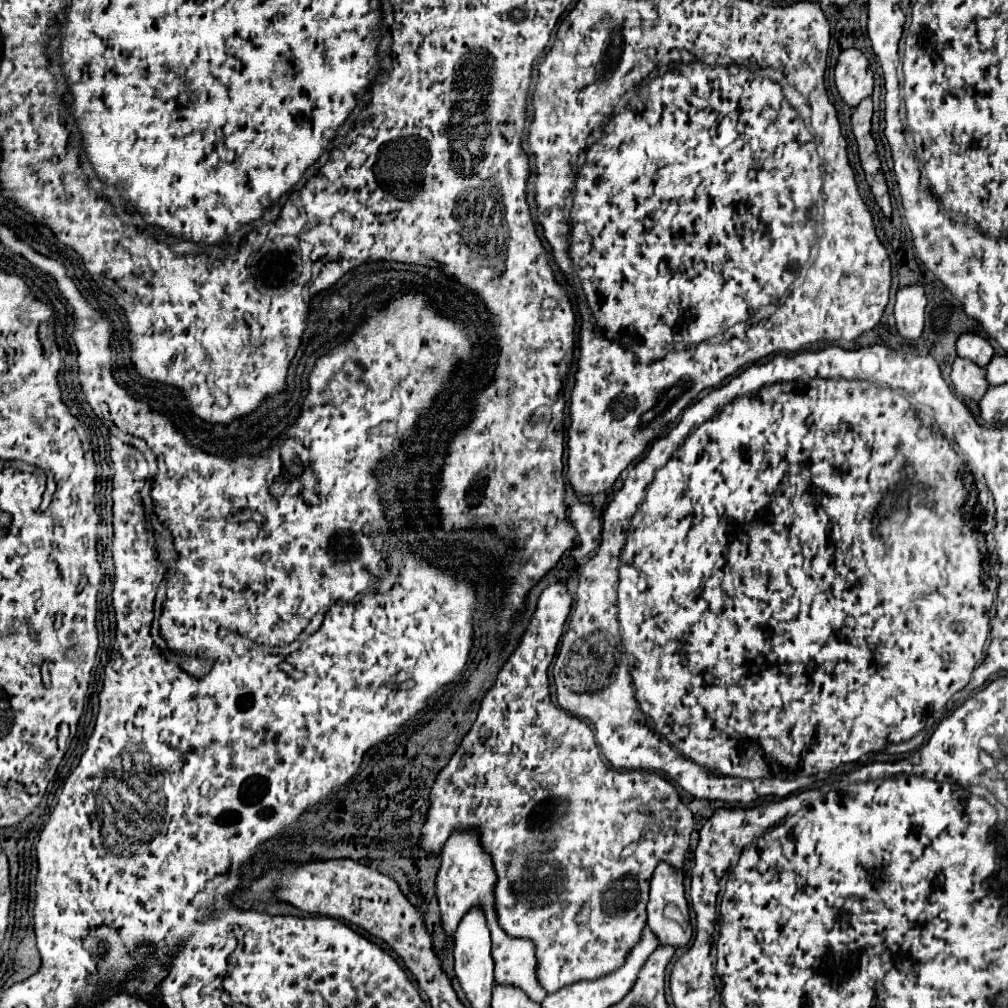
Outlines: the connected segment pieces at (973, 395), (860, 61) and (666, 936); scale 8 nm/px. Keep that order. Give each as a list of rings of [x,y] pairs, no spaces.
[[[956,358],[952,364],[952,386],[954,392],[962,398],[962,400],[974,400],[980,402],[982,396],[988,390],[988,382],[986,382],[986,372],[982,368],[978,368],[972,360],[966,358]]]
[[[842,50],[834,68],[834,84],[842,102],[850,108],[858,106],[860,100],[872,94],[874,78],[870,78],[868,60],[860,50]]]
[[[658,864],[650,884],[650,902],[648,902],[648,928],[656,934],[660,946],[684,948],[692,938],[692,926],[688,916],[688,904],[684,898],[682,870],[674,870],[668,864]]]

